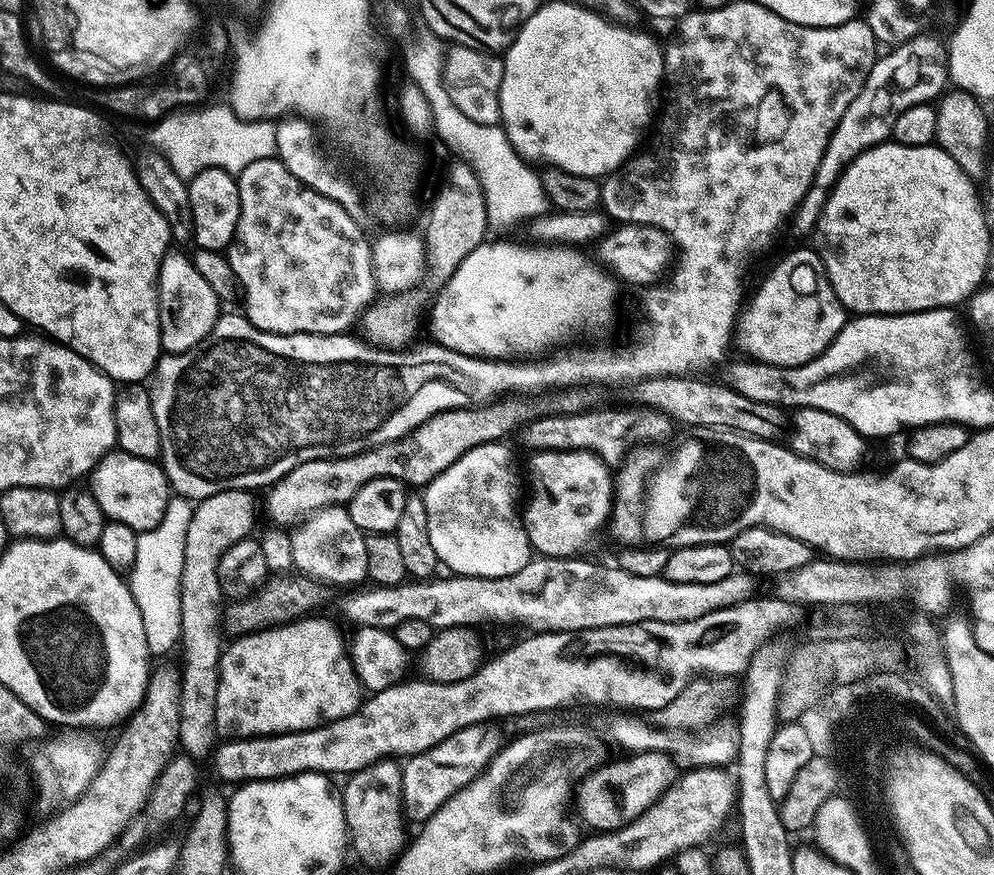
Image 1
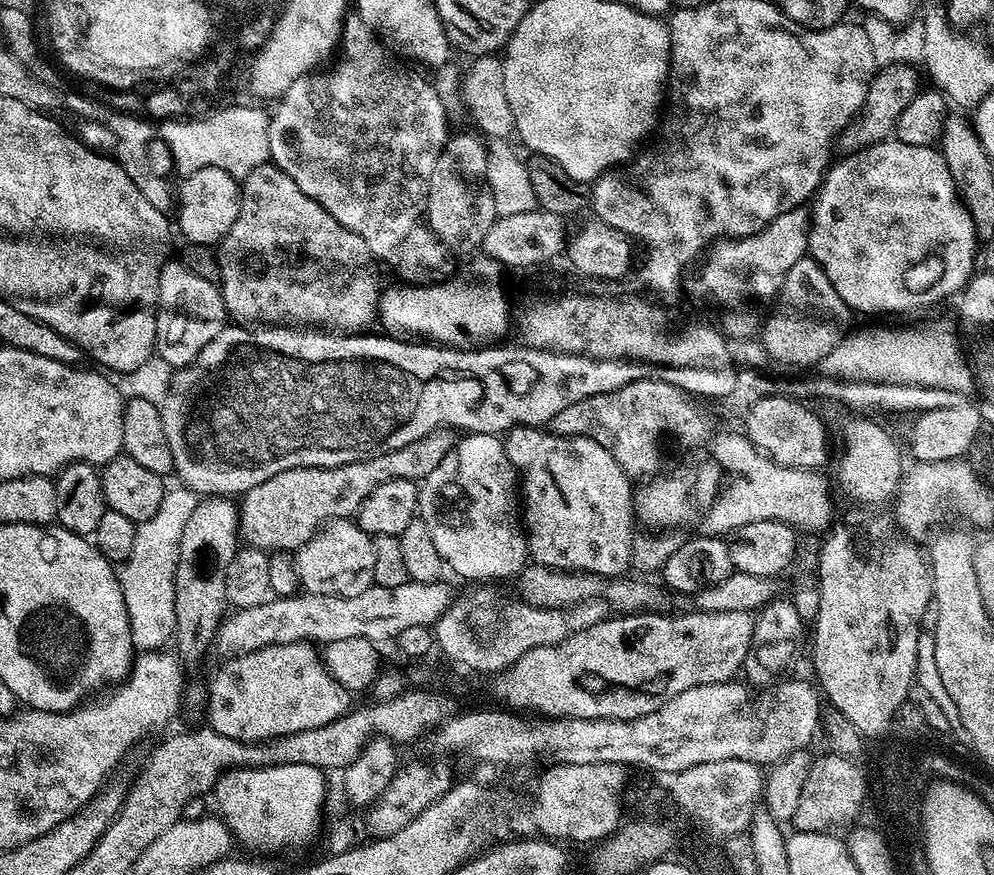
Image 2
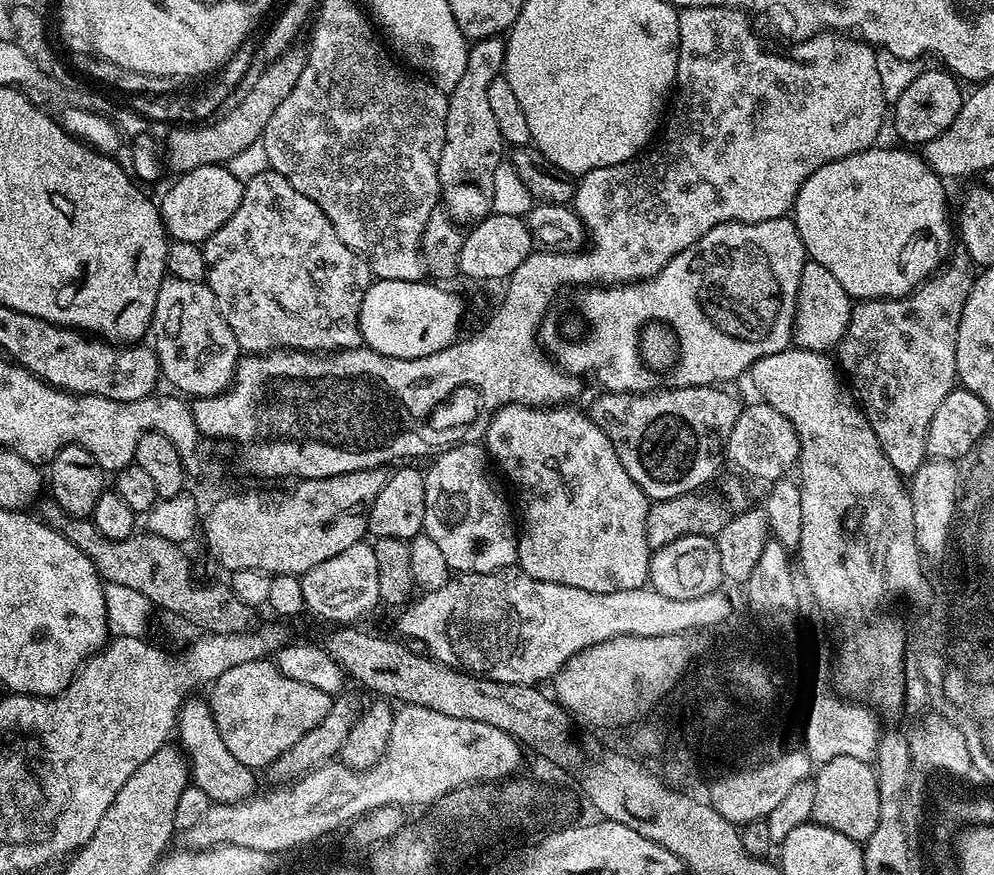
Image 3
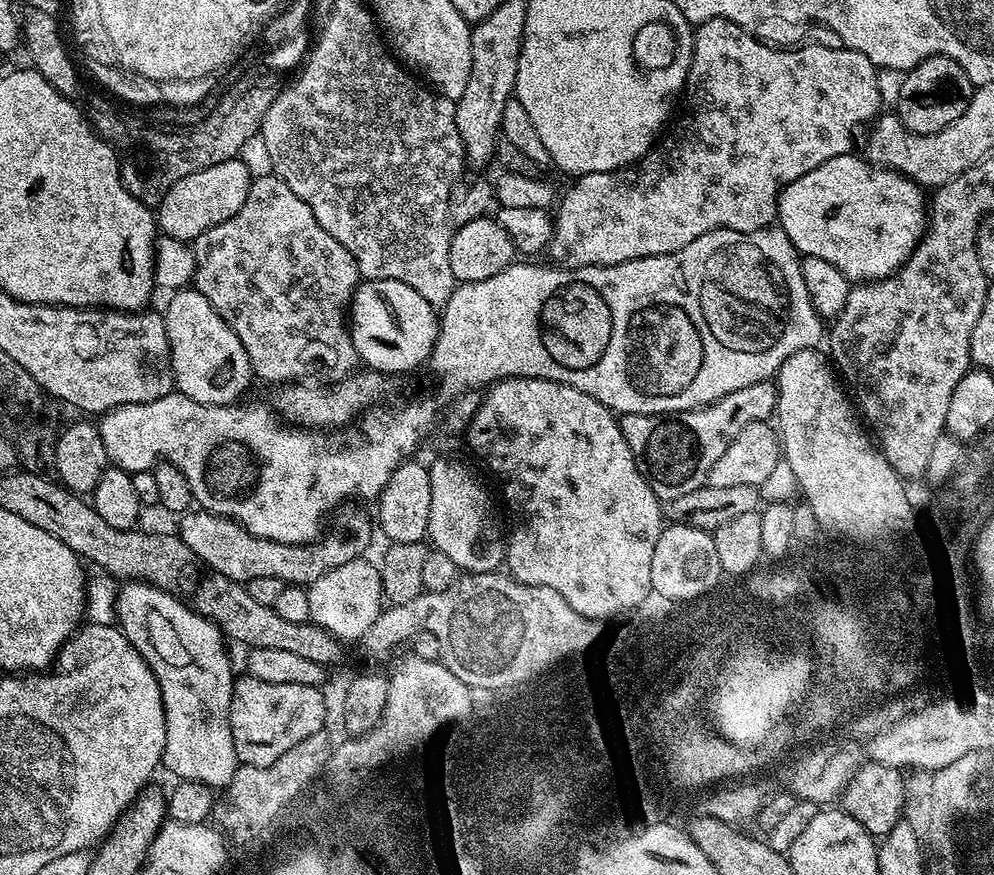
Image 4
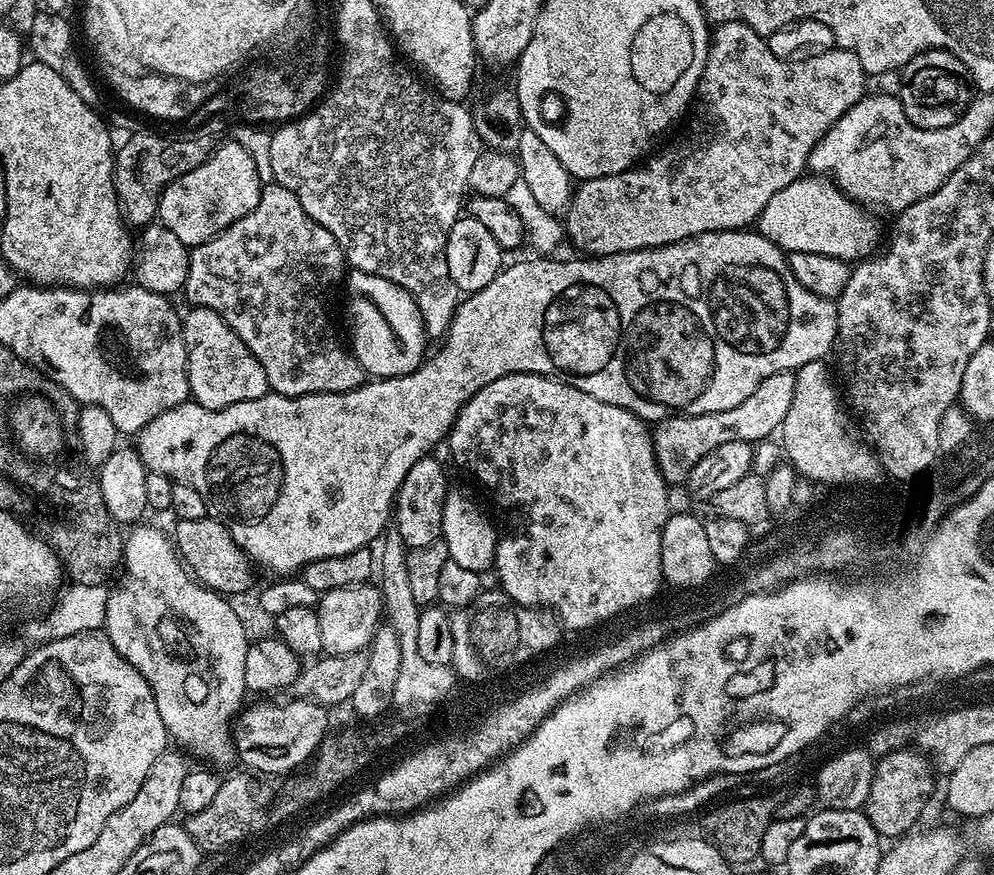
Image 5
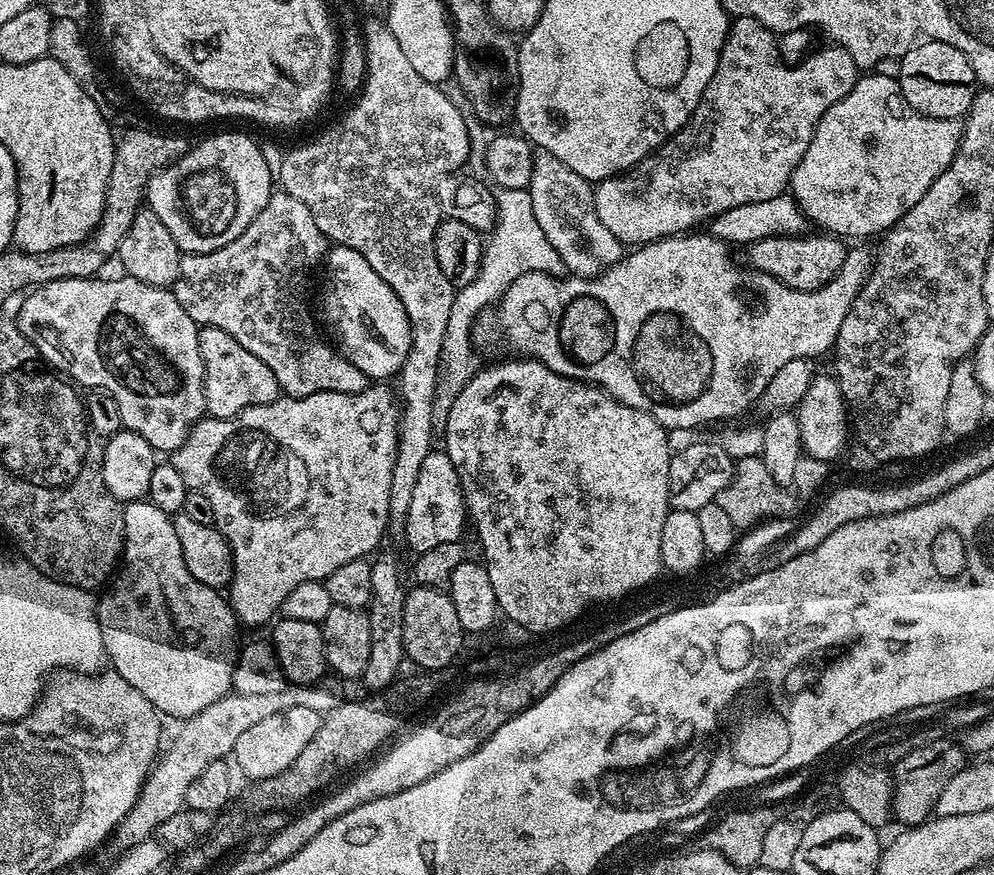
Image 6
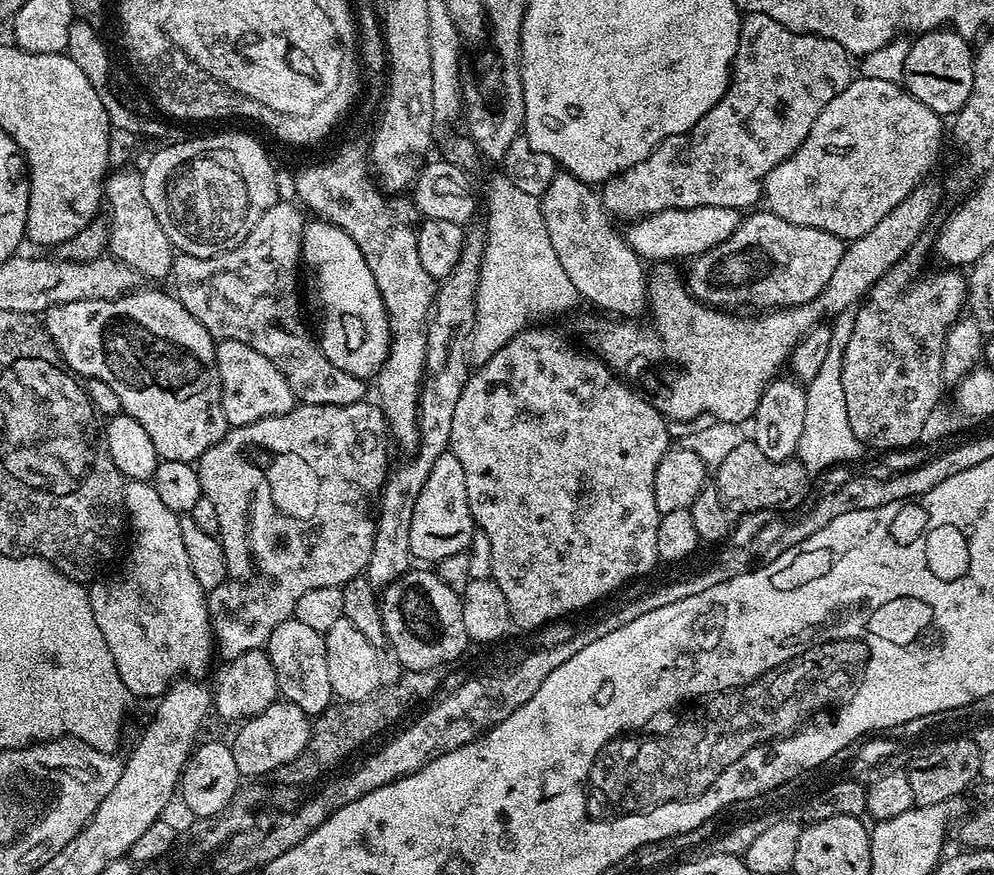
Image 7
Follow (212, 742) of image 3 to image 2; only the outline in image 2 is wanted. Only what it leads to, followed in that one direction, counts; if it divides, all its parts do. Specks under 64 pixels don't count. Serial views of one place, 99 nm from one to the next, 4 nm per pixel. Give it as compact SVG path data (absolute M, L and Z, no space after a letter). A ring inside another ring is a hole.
M297 764L227 769L214 789L219 815L236 840L248 848L257 848L257 853L272 854L268 852L275 848L304 844L324 816L324 776L321 769Z

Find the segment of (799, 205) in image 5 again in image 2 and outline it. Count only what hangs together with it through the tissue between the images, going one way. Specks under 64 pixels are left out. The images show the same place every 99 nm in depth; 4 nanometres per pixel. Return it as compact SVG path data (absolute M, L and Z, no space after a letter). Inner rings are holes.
M889 138L878 144L872 144L861 152L854 152L837 159L824 173L819 189L810 208L810 227L808 229L808 252L813 260L817 260L830 278L830 286L838 290L838 298L846 302L846 306L853 312L908 312L911 308L924 308L927 304L936 304L947 296L955 297L964 291L964 285L972 279L974 269L978 264L978 237L976 227L966 210L960 194L956 190L956 183L946 166L944 156L932 146L910 146L906 142Z

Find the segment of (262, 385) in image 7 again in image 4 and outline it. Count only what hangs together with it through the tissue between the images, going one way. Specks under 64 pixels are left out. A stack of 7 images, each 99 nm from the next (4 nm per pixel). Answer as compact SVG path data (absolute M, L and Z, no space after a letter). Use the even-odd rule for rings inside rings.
M189 286L179 292L173 292L167 297L168 309L163 309L162 315L166 322L166 338L170 342L170 354L172 355L172 379L175 387L183 396L190 397L194 402L203 404L222 404L232 406L237 403L236 400L248 388L248 383L253 383L252 363L246 354L246 346L230 330L230 326L202 298L202 294L196 291L195 287Z

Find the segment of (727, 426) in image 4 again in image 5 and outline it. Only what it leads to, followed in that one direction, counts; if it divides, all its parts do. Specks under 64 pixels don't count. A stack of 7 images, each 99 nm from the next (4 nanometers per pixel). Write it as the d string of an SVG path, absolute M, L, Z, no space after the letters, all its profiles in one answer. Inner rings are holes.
M779 372L770 374L746 398L746 402L738 402L731 410L718 410L710 414L697 416L669 416L667 420L659 421L652 432L652 447L656 449L656 461L664 476L665 484L683 485L689 474L710 454L710 450L718 450L725 442L746 442L752 444L767 440L781 427L783 419L789 413L790 404L794 400L795 372Z

